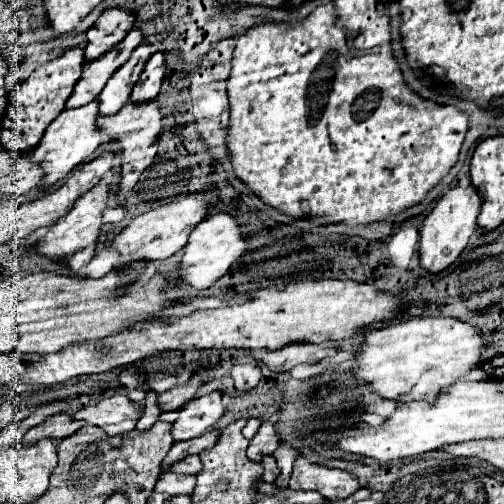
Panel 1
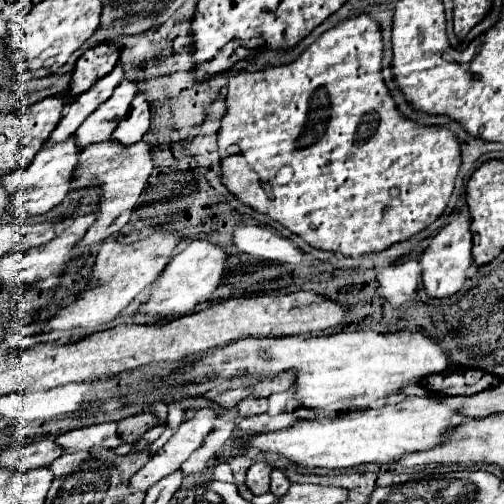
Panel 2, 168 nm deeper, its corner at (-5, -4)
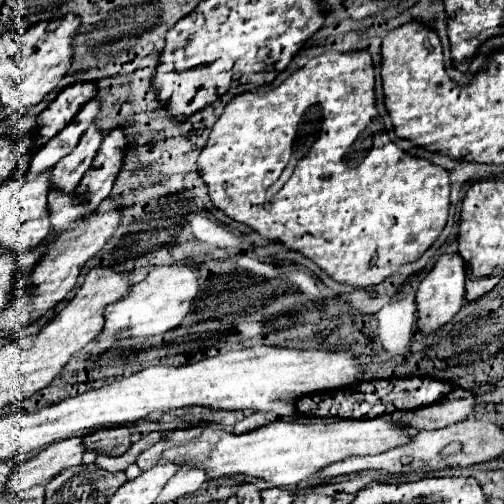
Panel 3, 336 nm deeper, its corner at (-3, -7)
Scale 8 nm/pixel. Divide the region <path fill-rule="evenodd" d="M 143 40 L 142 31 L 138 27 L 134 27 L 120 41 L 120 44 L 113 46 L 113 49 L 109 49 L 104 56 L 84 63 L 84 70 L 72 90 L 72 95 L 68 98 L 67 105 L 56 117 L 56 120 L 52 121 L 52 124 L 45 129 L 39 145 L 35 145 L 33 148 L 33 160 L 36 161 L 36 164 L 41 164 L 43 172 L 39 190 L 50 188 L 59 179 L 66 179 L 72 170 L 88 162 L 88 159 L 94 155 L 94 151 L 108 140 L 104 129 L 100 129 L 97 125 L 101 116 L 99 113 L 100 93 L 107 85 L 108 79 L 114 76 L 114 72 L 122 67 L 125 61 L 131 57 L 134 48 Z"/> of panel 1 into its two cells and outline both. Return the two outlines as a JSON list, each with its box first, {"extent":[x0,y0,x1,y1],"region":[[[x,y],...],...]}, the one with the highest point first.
[{"extent":[65,27,144,108],"region":[[[138,27],[132,28],[120,44],[109,49],[104,56],[84,63],[84,70],[80,79],[72,90],[65,108],[80,108],[100,96],[102,89],[107,85],[108,79],[114,72],[129,59],[132,51],[144,40],[144,35]]]},{"extent":[33,97,108,190],"region":[[[96,97],[95,100],[80,108],[64,108],[56,120],[45,129],[39,145],[35,145],[33,148],[33,160],[36,161],[36,164],[41,164],[43,172],[39,190],[50,188],[59,179],[66,179],[72,170],[88,162],[88,159],[94,155],[94,151],[108,140],[104,129],[100,129],[97,125],[101,116],[99,104],[99,97]]]}]

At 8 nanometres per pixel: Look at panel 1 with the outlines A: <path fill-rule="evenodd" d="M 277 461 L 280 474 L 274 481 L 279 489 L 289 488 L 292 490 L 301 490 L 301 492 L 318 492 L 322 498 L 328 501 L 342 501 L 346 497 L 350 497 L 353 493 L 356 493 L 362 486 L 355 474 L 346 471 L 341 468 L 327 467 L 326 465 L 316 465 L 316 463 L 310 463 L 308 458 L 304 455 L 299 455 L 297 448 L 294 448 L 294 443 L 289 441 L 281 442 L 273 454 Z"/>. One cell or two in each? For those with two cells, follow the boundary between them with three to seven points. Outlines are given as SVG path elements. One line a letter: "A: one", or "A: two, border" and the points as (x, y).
A: two, border (298, 454), (291, 466), (292, 470), (287, 484), (288, 487)

